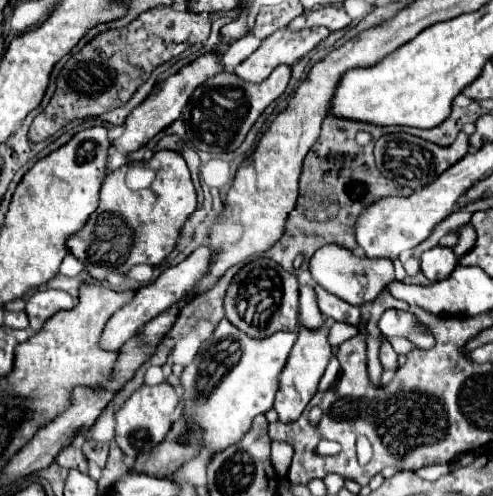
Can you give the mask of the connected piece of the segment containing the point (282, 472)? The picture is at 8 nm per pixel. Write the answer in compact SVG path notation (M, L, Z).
M272 442L270 455L271 464L273 464L273 468L277 470L277 474L279 474L281 478L287 476L291 458L293 458L293 446L291 446L291 444L287 444L287 442Z

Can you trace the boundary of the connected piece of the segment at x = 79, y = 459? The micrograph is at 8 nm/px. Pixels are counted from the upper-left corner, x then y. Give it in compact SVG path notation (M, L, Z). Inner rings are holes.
M71 444L69 448L65 448L65 452L57 456L57 464L61 468L75 468L79 472L87 472L87 458L81 452L79 444Z

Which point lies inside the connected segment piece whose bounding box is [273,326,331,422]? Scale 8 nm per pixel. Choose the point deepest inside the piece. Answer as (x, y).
(298, 382)

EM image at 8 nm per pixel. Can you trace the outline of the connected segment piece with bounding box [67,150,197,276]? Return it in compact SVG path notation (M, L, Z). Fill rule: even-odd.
M159 150L147 162L155 170L155 180L145 190L129 190L125 184L127 166L109 174L99 190L99 206L89 216L85 226L67 240L69 252L83 262L85 268L109 266L125 276L135 264L157 266L175 248L183 222L197 208L197 194L191 182L189 168L181 154L173 150Z

